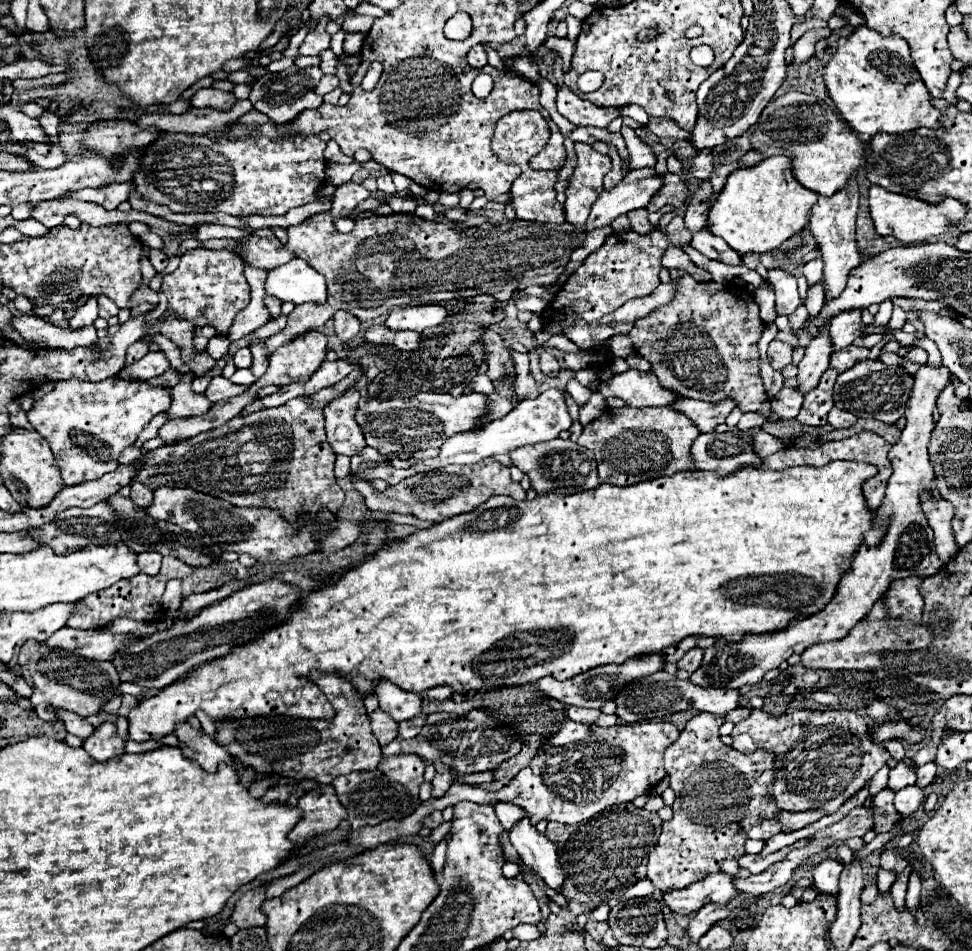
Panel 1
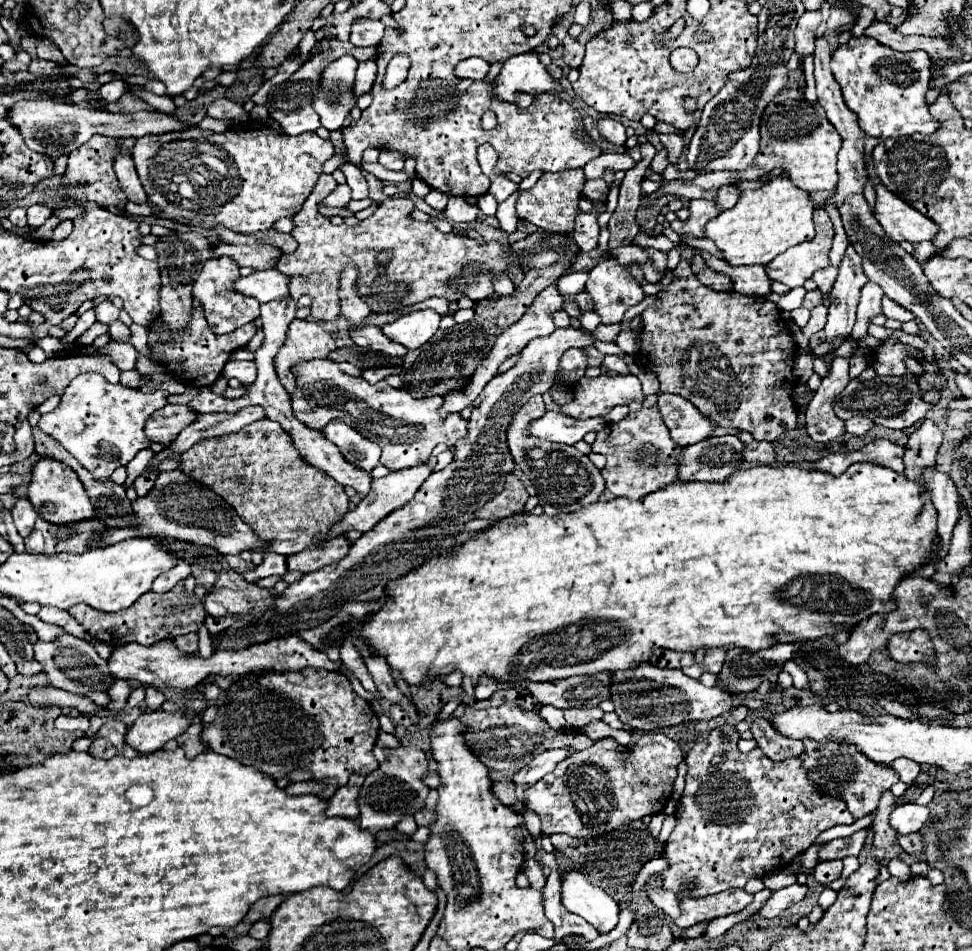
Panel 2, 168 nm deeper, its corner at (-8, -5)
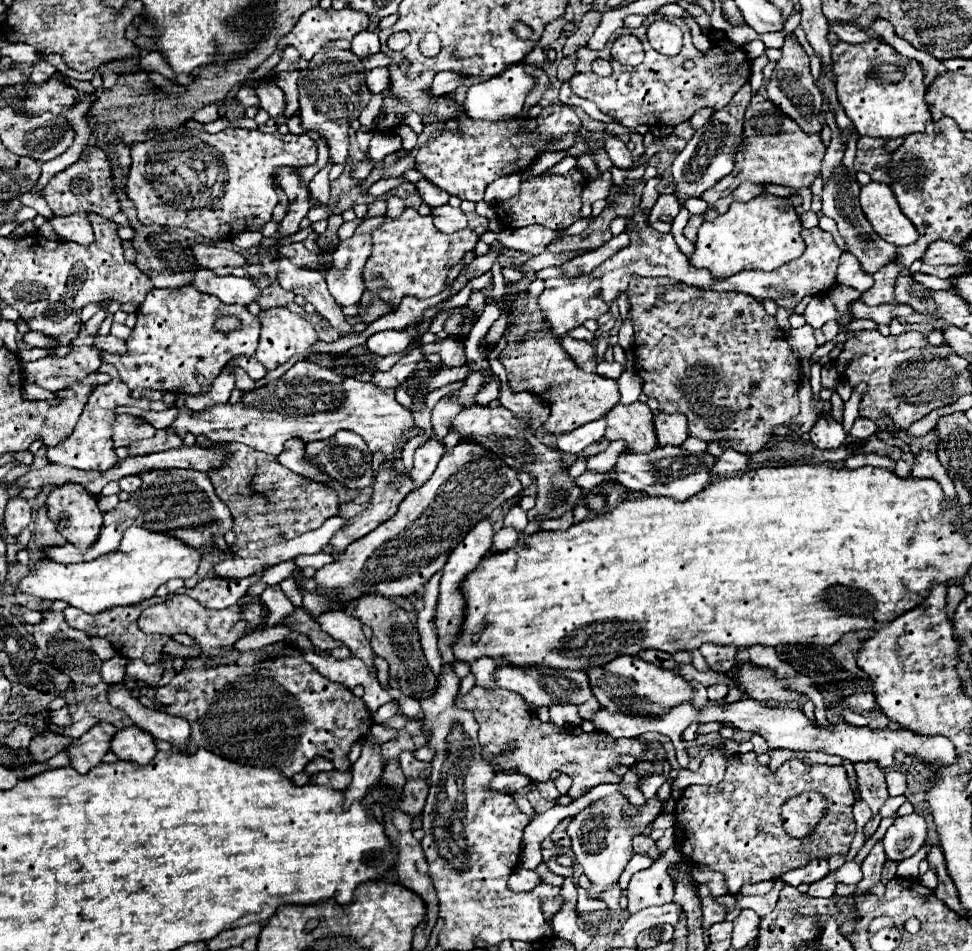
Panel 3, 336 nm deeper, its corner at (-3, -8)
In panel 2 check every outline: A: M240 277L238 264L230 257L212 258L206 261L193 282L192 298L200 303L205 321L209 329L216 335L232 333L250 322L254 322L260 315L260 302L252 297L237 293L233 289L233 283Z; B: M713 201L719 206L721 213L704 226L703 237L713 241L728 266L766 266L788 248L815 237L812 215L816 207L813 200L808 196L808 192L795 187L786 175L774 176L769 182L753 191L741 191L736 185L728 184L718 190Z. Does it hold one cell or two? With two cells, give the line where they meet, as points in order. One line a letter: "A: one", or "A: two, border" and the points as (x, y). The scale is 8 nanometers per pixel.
A: one
B: two, border (743, 191), (732, 206), (721, 211)

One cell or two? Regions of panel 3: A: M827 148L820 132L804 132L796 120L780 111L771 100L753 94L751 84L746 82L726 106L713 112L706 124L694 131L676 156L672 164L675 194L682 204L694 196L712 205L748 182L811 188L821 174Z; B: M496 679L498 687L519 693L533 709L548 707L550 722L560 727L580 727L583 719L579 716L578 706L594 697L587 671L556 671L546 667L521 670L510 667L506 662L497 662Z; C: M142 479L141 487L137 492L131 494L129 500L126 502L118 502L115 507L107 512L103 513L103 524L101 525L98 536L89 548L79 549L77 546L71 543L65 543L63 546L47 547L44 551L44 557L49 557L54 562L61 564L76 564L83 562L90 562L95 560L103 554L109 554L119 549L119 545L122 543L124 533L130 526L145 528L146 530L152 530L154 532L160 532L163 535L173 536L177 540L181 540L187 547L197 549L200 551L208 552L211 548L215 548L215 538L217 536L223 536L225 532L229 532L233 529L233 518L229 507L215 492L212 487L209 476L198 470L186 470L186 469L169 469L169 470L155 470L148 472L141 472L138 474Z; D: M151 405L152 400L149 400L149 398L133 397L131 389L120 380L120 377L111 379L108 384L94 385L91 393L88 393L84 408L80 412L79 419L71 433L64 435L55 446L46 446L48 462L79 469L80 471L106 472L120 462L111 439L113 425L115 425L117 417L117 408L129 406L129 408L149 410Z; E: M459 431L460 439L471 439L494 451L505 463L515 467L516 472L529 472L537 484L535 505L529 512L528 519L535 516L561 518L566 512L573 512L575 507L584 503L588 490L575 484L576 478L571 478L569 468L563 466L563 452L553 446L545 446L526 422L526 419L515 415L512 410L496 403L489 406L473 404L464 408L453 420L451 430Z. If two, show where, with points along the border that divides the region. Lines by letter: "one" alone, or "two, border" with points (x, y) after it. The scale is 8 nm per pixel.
A: two, border (753, 94), (744, 112), (743, 137), (739, 148), (734, 154), (733, 168), (699, 196)
B: two, border (577, 706), (570, 703), (553, 703), (548, 707)
C: one
D: one
E: one

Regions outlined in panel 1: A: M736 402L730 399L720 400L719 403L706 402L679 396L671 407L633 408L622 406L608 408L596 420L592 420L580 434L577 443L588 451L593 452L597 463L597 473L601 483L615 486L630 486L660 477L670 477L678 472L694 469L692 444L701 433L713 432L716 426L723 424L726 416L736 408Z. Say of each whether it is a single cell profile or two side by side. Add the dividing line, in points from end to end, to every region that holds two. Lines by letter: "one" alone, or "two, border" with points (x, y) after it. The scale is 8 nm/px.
A: two, border (670, 407), (681, 411), (699, 429), (700, 433)

